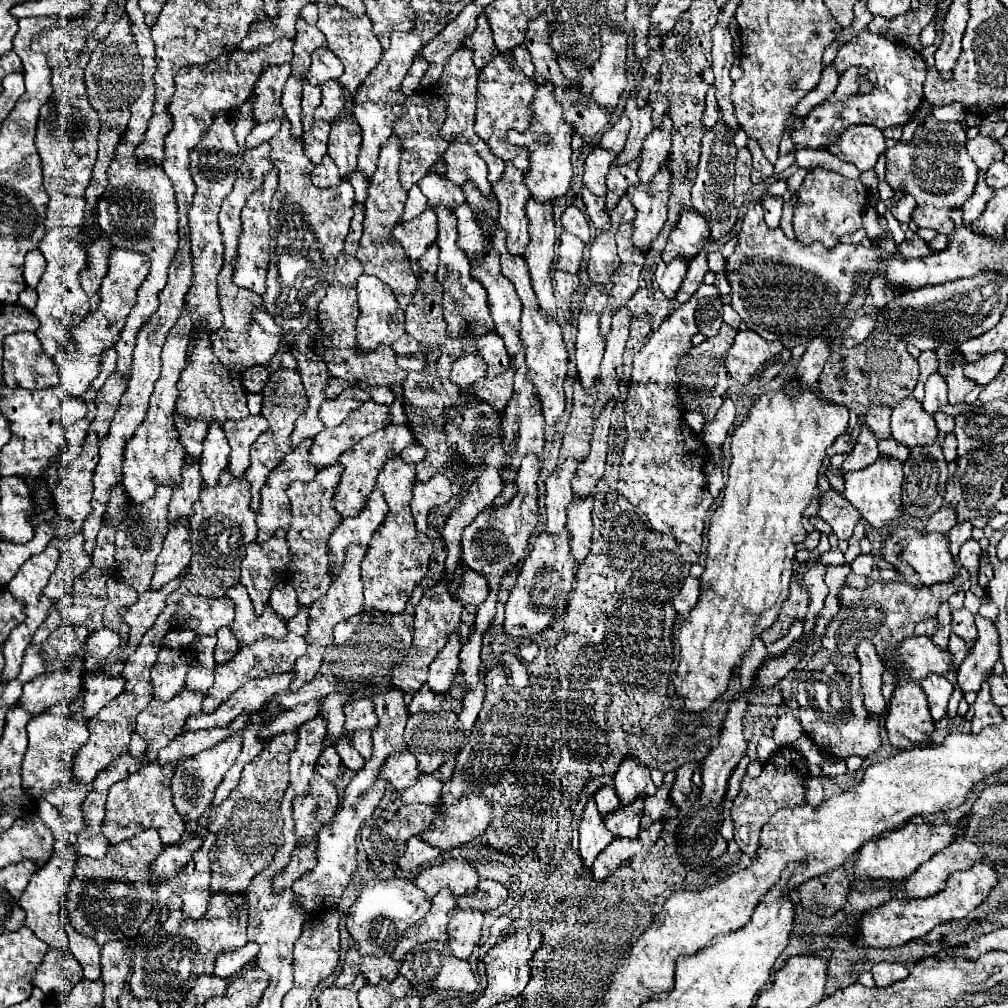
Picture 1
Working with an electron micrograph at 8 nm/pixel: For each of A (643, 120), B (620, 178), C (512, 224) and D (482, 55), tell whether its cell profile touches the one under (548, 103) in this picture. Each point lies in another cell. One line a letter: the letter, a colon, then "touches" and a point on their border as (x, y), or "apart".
A: apart
B: apart
C: touches (525, 185)
D: apart

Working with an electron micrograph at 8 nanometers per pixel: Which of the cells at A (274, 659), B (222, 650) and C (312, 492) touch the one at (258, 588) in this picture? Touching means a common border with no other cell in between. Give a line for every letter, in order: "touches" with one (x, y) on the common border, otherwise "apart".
A: apart
B: apart
C: touches (289, 554)

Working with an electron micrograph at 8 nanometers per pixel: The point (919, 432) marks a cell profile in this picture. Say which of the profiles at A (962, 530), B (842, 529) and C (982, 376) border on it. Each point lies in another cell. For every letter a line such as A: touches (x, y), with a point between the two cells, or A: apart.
A: apart
B: apart
C: apart

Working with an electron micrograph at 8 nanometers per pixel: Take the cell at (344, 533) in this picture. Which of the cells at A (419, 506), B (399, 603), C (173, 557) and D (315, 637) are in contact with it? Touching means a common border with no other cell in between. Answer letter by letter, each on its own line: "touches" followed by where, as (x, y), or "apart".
A: apart
B: touches (386, 514)
C: apart
D: touches (344, 555)

